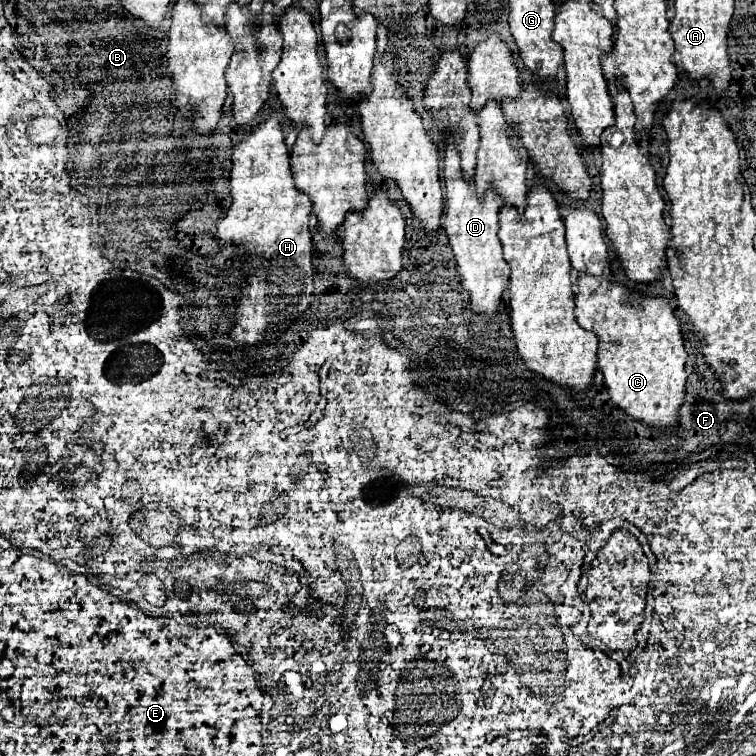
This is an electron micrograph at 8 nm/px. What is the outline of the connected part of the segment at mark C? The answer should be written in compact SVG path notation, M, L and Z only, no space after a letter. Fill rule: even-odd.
M579 277L579 293L575 297L575 317L583 329L589 329L599 339L599 369L603 371L605 385L609 389L611 403L625 411L629 419L643 421L645 425L667 431L679 423L679 409L685 401L685 361L687 353L683 347L683 335L679 319L663 297L643 297L637 291L629 291L609 277L597 281L595 277Z

